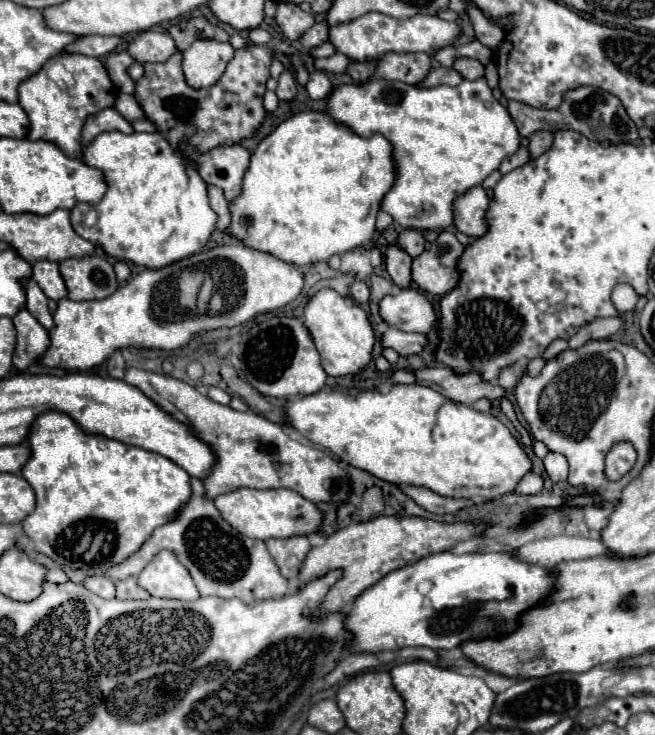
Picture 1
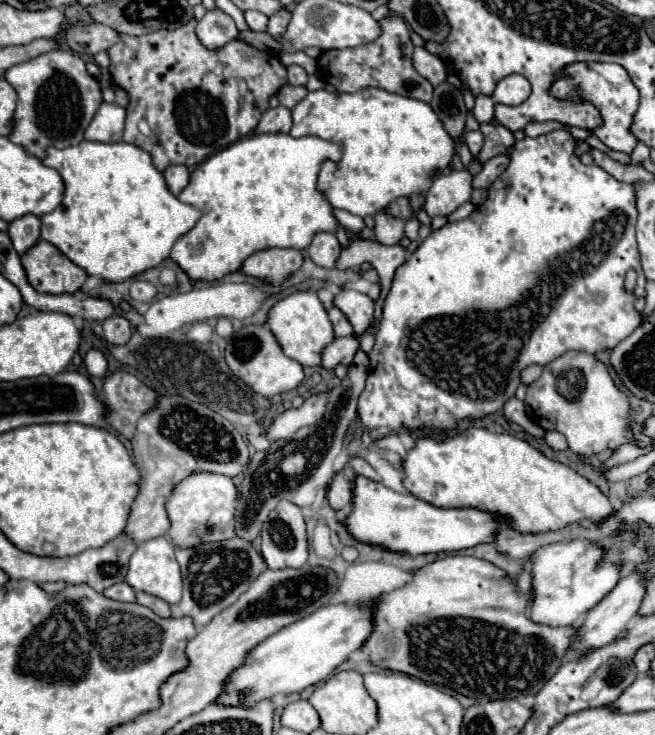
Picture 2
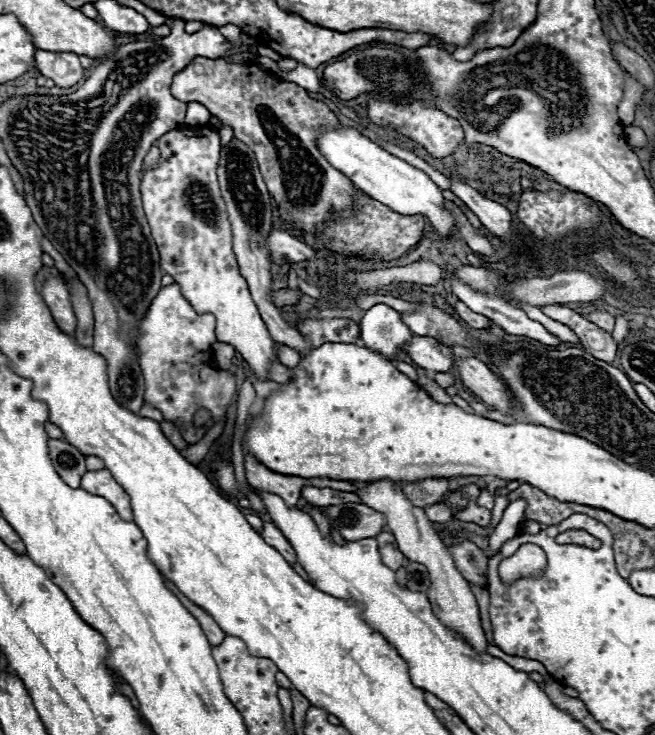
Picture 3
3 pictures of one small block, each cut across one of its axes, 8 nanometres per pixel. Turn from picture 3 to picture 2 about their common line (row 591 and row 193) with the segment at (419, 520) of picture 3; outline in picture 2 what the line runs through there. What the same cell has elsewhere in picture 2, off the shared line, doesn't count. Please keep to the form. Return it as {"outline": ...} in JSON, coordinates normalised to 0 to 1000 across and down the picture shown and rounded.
{"outline":[[[715,231],[675,237],[660,248],[650,264],[647,286],[653,288],[653,294],[684,294],[702,278],[715,275],[718,264],[721,264],[721,237]]]}

